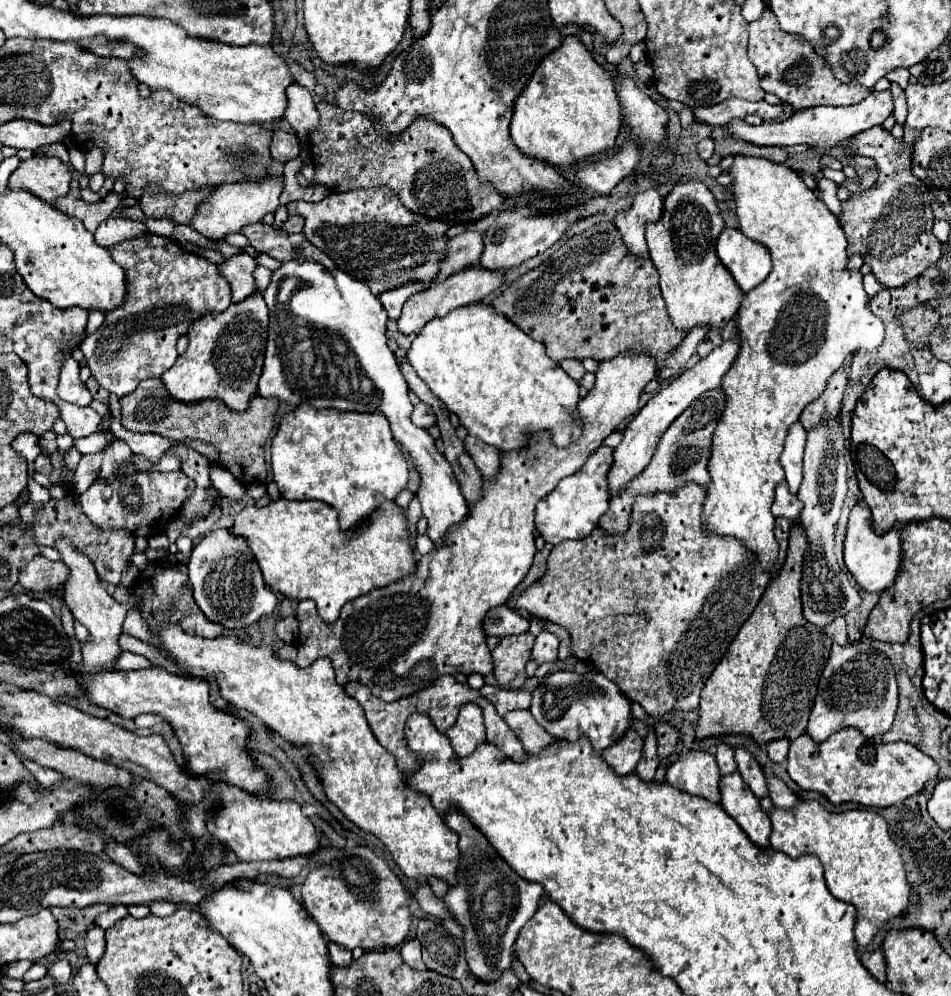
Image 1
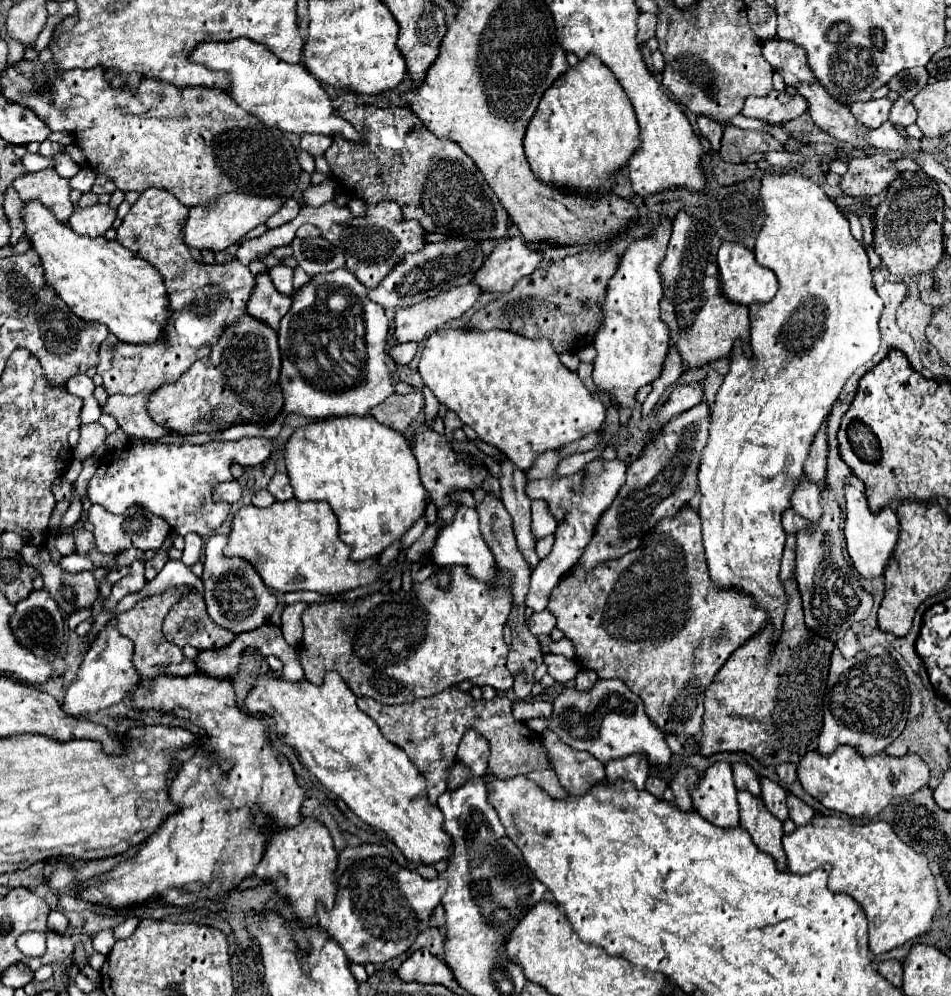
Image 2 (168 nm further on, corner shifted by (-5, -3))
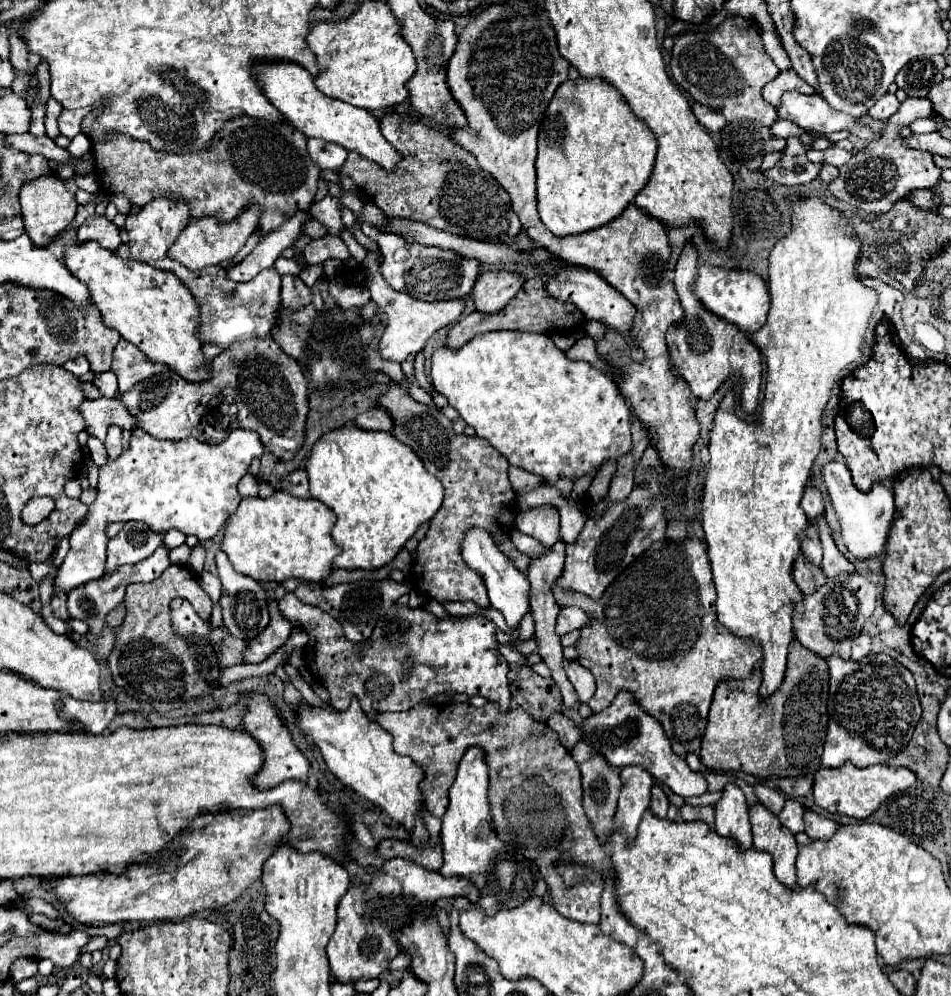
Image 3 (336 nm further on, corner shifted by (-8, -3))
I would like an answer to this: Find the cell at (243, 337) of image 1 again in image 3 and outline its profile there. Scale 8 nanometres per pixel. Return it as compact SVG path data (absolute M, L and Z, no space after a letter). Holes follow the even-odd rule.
M272 338L238 342L216 356L212 378L206 382L188 382L168 370L138 382L132 390L120 394L120 400L136 416L140 430L152 438L184 440L194 436L200 442L218 444L236 428L258 432L262 444L278 460L294 460L294 452L272 444L278 432L304 432L308 418L308 380L294 358L288 358Z

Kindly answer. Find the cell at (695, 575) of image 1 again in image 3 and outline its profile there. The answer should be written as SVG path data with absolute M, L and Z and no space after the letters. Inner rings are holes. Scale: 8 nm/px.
M688 538L684 542L668 542L668 540L654 542L632 566L628 566L628 570L624 570L624 574L620 574L620 578L616 578L616 582L612 582L612 586L608 586L602 602L592 602L584 594L568 594L566 590L552 590L552 592L554 592L558 606L578 606L578 608L586 610L588 614L596 616L592 620L592 624L582 630L580 642L576 644L576 648L580 650L580 664L584 668L588 668L592 672L592 676L596 678L596 692L594 692L592 700L588 702L588 706L594 712L600 712L600 710L610 706L610 702L616 698L618 692L630 692L634 696L634 700L638 702L638 706L662 724L662 728L664 728L664 732L666 732L666 736L668 736L668 740L678 756L686 756L688 752L696 752L696 754L700 752L700 740L702 740L702 734L704 734L704 728L708 722L708 710L710 710L710 702L712 702L716 684L720 680L730 680L730 678L732 680L746 680L752 674L756 662L760 660L760 650L756 650L756 646L748 646L748 642L740 642L738 638L732 638L732 634L728 634L728 630L724 630L724 626L720 626L720 622L716 618L716 588L714 588L714 580L712 580L710 560L706 556L706 546L698 538Z

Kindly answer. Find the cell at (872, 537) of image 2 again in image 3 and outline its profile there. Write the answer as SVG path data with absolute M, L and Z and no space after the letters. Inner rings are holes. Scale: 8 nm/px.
M834 460L834 462L824 464L822 482L824 482L826 492L830 496L830 504L836 510L836 516L840 522L842 542L846 544L846 548L856 558L862 558L862 560L870 558L870 556L884 554L888 530L890 530L890 524L894 520L894 510L896 510L892 490L888 486L884 486L882 482L876 482L876 484L872 484L872 488L868 492L860 492L854 486L850 470L848 470L844 460Z

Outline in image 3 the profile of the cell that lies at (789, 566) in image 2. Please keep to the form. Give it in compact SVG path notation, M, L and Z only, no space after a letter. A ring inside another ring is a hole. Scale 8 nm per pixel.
M800 556L796 560L796 566L794 566L794 578L796 578L796 584L800 584L800 590L804 592L804 596L810 596L814 594L820 586L826 584L826 576L822 574L822 570L818 566L812 566L804 556Z

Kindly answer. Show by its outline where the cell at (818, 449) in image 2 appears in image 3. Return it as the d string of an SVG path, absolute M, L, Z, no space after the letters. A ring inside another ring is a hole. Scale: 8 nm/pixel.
M814 486L806 488L806 492L804 492L804 496L802 496L800 506L802 506L802 510L806 512L808 522L814 522L814 520L816 520L820 514L824 514L824 502L822 502L822 494L820 494L820 492L818 492Z

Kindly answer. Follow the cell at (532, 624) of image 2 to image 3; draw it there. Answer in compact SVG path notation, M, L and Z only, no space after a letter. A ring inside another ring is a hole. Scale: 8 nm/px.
M568 606L568 608L562 608L562 612L560 612L556 632L562 636L562 634L568 634L572 630L580 630L588 624L590 624L590 616L584 610L580 610L576 606Z

